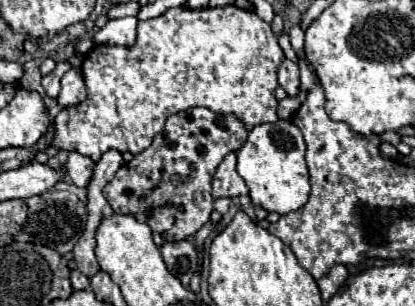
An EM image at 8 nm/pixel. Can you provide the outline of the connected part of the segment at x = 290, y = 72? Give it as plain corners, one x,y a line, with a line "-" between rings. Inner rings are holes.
284,59
278,69
280,87
288,93
288,97
296,97
300,93
300,69
296,63

